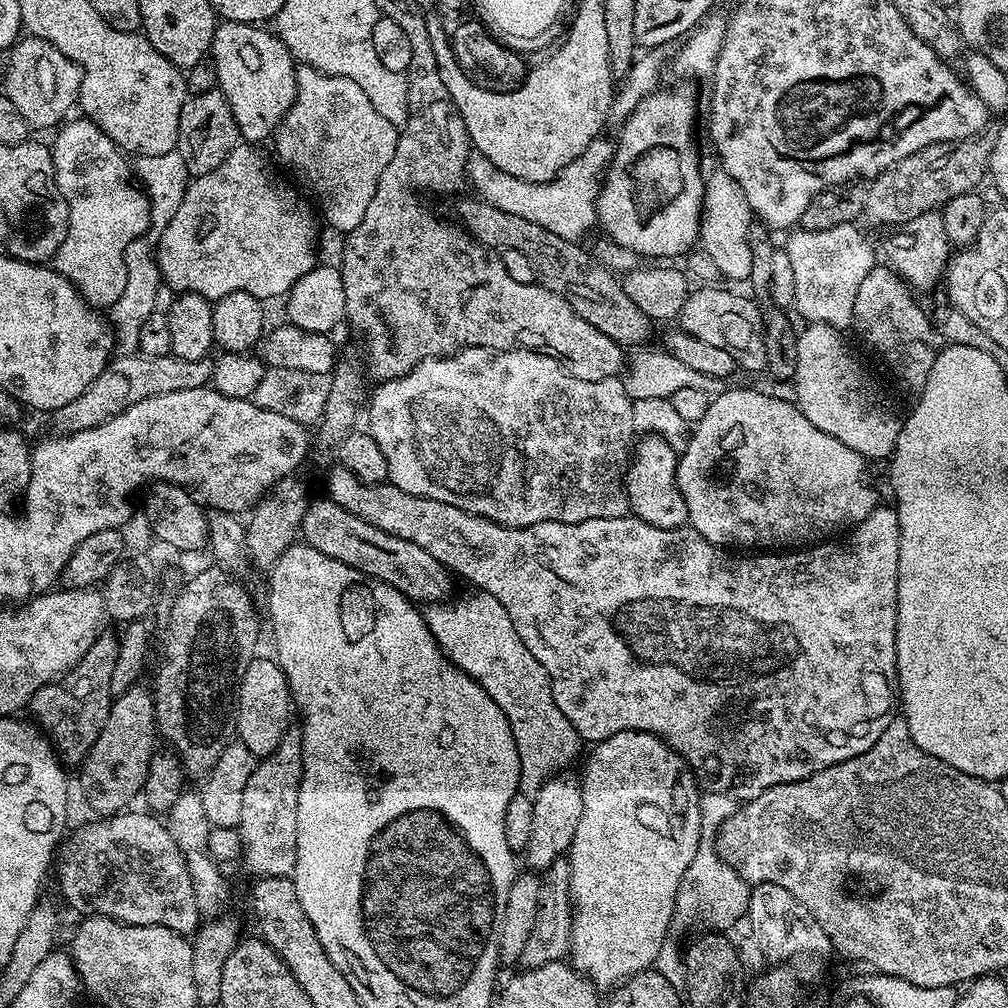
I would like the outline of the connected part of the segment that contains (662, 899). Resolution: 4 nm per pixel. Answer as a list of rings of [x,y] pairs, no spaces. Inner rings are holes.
[[[626,730],[614,734],[610,738],[599,741],[596,748],[588,756],[584,764],[584,776],[579,777],[582,790],[582,818],[578,818],[578,830],[574,830],[574,842],[570,842],[566,853],[570,870],[570,898],[572,899],[572,950],[570,963],[576,971],[588,977],[597,989],[615,989],[617,986],[636,976],[639,972],[649,971],[658,958],[658,950],[662,950],[668,930],[672,926],[672,915],[676,905],[676,891],[682,882],[682,874],[686,874],[686,866],[694,862],[694,858],[702,851],[700,836],[704,826],[704,817],[700,815],[701,789],[696,782],[692,769],[684,763],[684,757],[670,747],[665,740],[649,732]]]

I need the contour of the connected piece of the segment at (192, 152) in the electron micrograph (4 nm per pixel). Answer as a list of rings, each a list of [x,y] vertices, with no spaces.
[[[219,88],[206,94],[189,95],[182,106],[182,114],[178,122],[178,142],[176,151],[182,154],[182,162],[186,162],[189,177],[210,174],[210,170],[218,170],[222,162],[241,143],[240,131],[234,122],[234,114],[230,110],[230,102],[221,94]]]

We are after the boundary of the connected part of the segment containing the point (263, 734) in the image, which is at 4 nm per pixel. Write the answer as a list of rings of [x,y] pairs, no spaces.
[[[260,654],[255,655],[246,668],[246,673],[242,676],[242,686],[239,687],[239,702],[237,704],[237,737],[239,741],[257,758],[269,756],[277,748],[282,734],[289,727],[290,710],[292,711],[291,692],[289,684],[286,682],[285,672],[281,670],[275,659],[264,658]]]

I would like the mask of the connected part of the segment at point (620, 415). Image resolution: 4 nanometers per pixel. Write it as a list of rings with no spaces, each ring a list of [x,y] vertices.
[[[463,348],[461,352],[453,352],[451,356],[433,356],[430,360],[424,360],[417,368],[410,370],[406,375],[400,376],[397,380],[381,383],[377,388],[380,389],[373,396],[370,396],[372,409],[368,412],[368,425],[366,425],[366,428],[374,438],[374,442],[378,442],[378,446],[381,447],[382,454],[386,457],[388,480],[394,486],[398,486],[398,490],[406,490],[406,494],[414,494],[422,498],[434,498],[438,502],[446,502],[450,506],[458,506],[458,510],[466,510],[471,516],[481,516],[499,524],[508,524],[512,528],[525,528],[531,524],[546,522],[547,520],[577,524],[578,522],[586,522],[590,518],[618,518],[619,516],[629,515],[628,495],[624,489],[624,474],[628,470],[630,453],[634,448],[634,429],[632,426],[633,399],[628,396],[624,389],[623,379],[613,378],[611,380],[599,380],[598,382],[586,382],[582,378],[574,378],[574,374],[570,374],[552,356],[543,356],[540,352],[525,352],[523,350],[497,352],[491,348]]]

